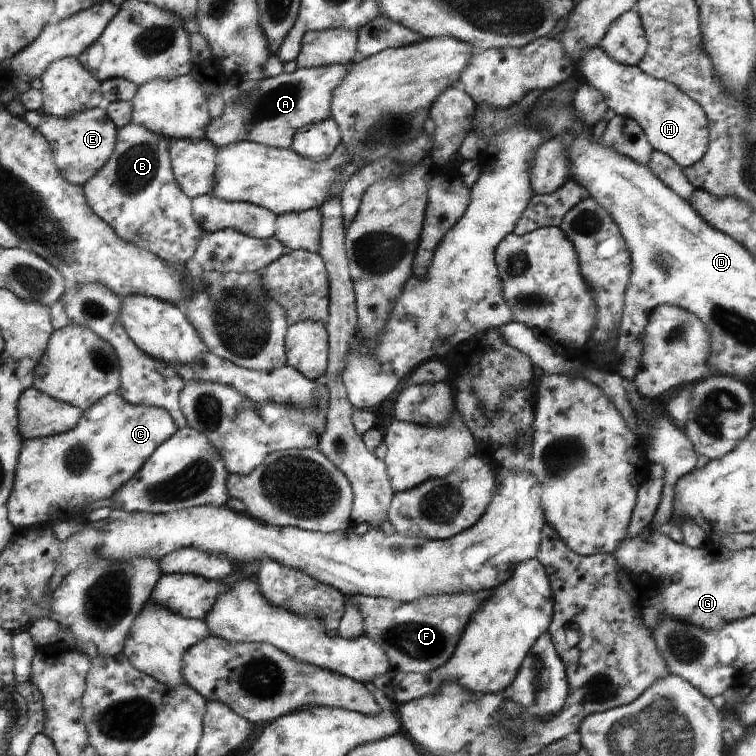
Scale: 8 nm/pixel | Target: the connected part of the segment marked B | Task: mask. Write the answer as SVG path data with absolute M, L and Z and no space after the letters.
M130 121L120 128L115 152L104 164L104 168L83 184L82 188L86 190L87 202L96 216L103 217L128 244L135 244L138 248L153 252L171 265L185 265L196 254L204 230L194 216L192 198L180 188L176 180L171 155L168 152L169 140L162 134L156 134Z

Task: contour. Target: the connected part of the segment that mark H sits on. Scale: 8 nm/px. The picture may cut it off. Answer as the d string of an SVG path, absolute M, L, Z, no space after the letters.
M592 48L575 63L584 80L603 94L608 109L635 120L654 151L672 157L683 169L699 162L708 150L708 118L698 101L671 82L648 76L638 65L628 66L612 60L602 48Z

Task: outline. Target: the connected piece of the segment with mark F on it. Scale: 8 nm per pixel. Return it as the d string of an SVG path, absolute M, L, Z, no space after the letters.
M491 590L423 596L412 602L390 598L354 595L347 602L354 604L363 618L364 634L387 653L390 670L397 672L426 674L435 671L455 654L459 640L463 638L472 616L480 611L482 604L490 598Z

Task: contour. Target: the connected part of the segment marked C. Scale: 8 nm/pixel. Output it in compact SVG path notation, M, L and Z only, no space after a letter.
M119 392L103 396L94 406L83 411L76 427L64 434L39 439L25 439L24 450L16 472L16 484L9 504L9 516L18 529L53 526L68 520L89 519L84 508L96 500L110 498L143 468L164 442L179 428L171 413L155 406L135 405L125 401Z

